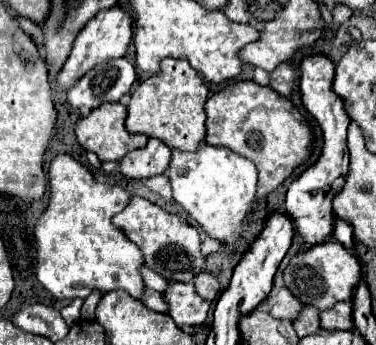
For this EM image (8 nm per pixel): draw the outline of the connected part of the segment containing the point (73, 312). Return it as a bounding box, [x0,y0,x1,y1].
[62,300,82,326]

